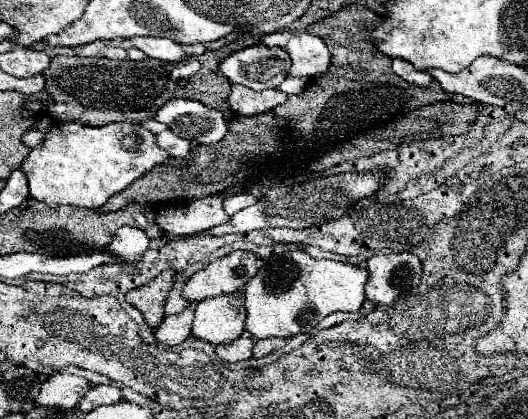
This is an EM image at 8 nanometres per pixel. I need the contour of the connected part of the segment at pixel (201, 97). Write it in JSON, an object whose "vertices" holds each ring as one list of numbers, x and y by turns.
{"vertices":[[244,39,218,49,218,51,206,51,196,61,200,69,184,77,180,81,170,79,172,63,156,61,156,59,144,59,144,61,112,61,112,59,92,59,92,57,68,57,58,55,50,59,50,67,42,71,44,75,44,91,48,93,52,105,58,107,58,115,50,115,58,123,80,123,80,125,108,125,114,121,128,121,128,123,144,123,154,117,154,113,170,99,184,97,184,99,196,99,202,105,216,109,224,113,224,119,230,121,234,115,228,109,228,87,230,81,224,79,220,73,220,63,226,55,244,49,248,45,256,43,256,39]]}

